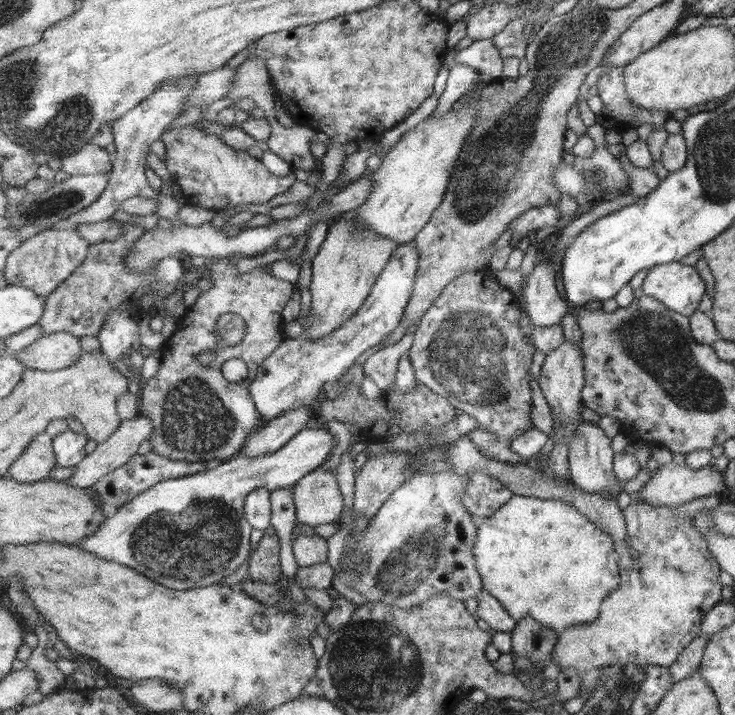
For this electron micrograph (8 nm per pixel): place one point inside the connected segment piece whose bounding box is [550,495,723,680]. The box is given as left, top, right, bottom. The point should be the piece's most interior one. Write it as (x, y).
(664, 593)

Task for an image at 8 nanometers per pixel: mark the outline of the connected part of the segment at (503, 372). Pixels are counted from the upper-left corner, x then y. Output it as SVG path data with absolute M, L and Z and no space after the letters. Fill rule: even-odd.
M484 268L483 270L478 270L478 271L472 271L472 272L466 272L465 274L462 274L462 276L458 276L454 282L451 282L446 288L445 292L441 294L439 299L434 303L434 306L429 310L428 313L426 313L425 318L421 321L419 330L415 333L415 342L414 346L409 350L410 357L412 357L412 361L414 361L414 367L416 367L416 374L417 374L417 379L419 382L422 382L434 389L436 393L440 393L442 396L445 396L446 398L449 398L454 405L458 407L458 409L462 410L462 412L469 414L470 416L473 416L476 418L478 423L480 424L480 428L482 428L484 431L489 431L498 438L498 440L502 440L502 442L510 442L516 436L526 432L528 430L529 425L532 423L532 420L530 420L530 411L532 411L532 388L530 386L530 380L528 378L529 375L529 369L531 368L532 364L532 353L534 353L534 346L533 344L530 344L530 340L528 338L524 337L524 334L522 334L522 330L520 329L519 323L520 323L520 306L519 306L519 301L515 299L515 295L512 294L508 289L500 286L498 282L496 282L496 278L492 276L492 273L486 274Z

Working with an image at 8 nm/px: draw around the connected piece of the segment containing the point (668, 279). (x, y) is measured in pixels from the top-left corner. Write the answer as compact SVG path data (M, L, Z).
M670 262L650 268L642 288L645 295L658 299L668 309L687 317L698 310L698 302L700 302L700 298L702 298L702 294L706 290L695 266L685 266L680 262Z

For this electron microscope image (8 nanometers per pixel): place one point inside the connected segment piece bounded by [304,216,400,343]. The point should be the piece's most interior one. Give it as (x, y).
(345, 272)

